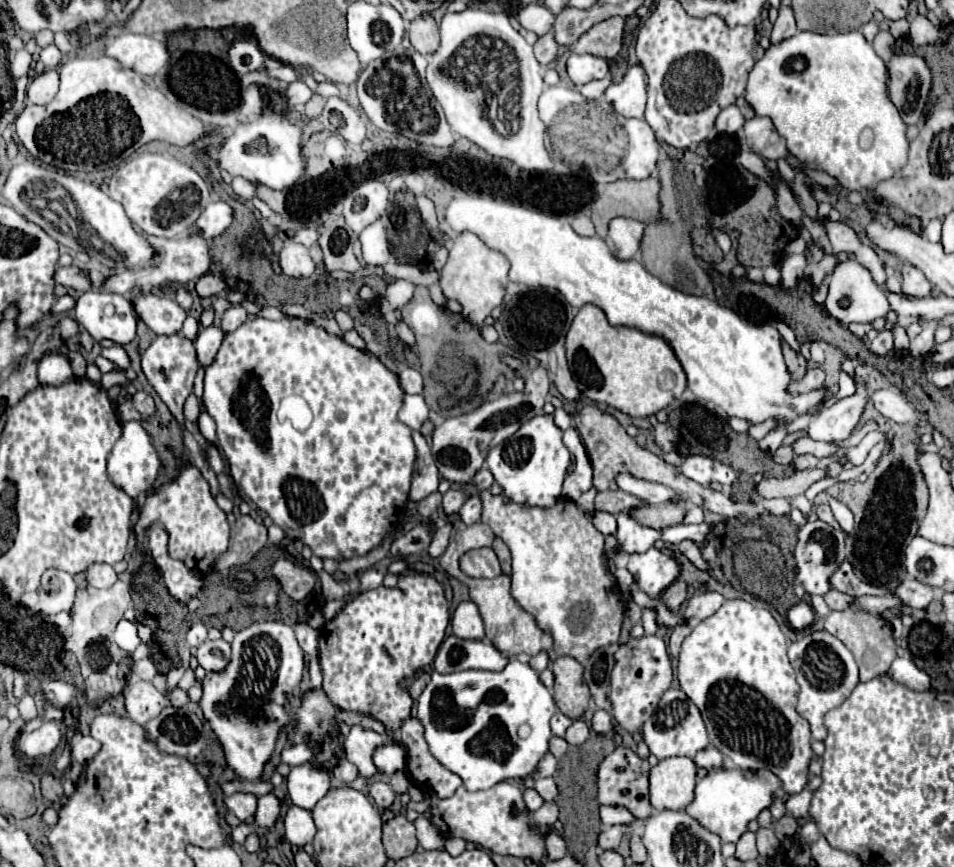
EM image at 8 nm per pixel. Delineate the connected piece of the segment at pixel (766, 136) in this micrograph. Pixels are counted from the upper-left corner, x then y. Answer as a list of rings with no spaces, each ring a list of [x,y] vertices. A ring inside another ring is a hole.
[[[753,116],[751,120],[745,122],[743,134],[745,134],[749,148],[755,154],[763,156],[765,160],[779,160],[779,158],[785,158],[789,154],[785,148],[785,140],[781,140],[771,118]]]

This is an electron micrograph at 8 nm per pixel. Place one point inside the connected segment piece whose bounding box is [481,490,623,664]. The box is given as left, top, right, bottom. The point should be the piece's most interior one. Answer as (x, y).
(560, 576)

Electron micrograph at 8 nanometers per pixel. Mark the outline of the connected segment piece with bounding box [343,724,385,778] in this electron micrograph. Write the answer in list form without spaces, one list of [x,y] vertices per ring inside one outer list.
[[[361,724],[351,726],[351,732],[347,734],[347,738],[343,742],[343,758],[347,758],[351,764],[355,764],[363,778],[371,778],[377,772],[377,768],[371,760],[371,754],[383,742],[385,740],[381,734],[377,734],[373,730],[365,730]]]

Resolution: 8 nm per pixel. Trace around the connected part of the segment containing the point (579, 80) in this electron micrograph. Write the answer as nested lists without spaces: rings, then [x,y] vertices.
[[[571,54],[567,60],[567,74],[573,80],[573,84],[583,86],[589,80],[605,78],[609,74],[609,66],[605,58],[587,56],[587,54]]]

